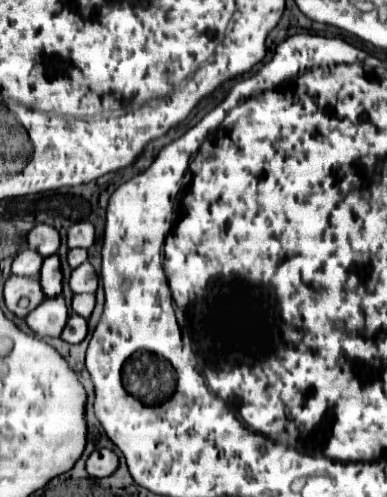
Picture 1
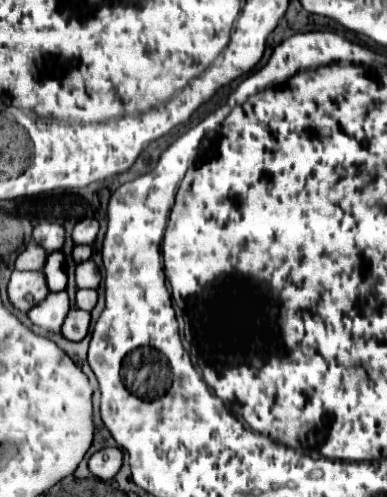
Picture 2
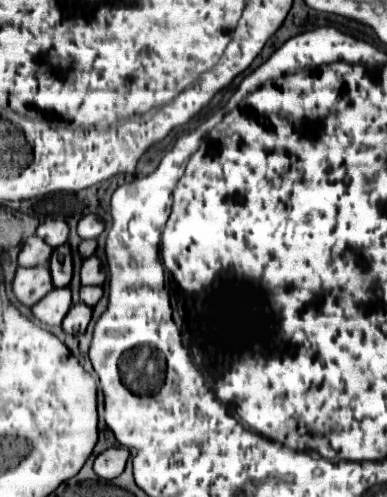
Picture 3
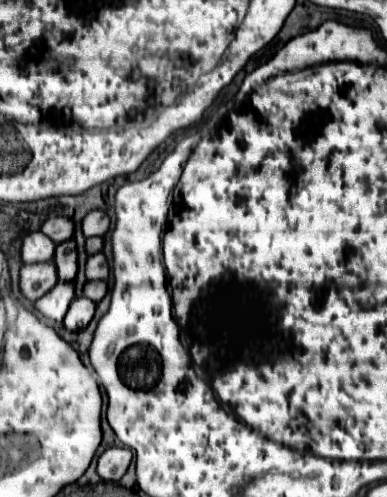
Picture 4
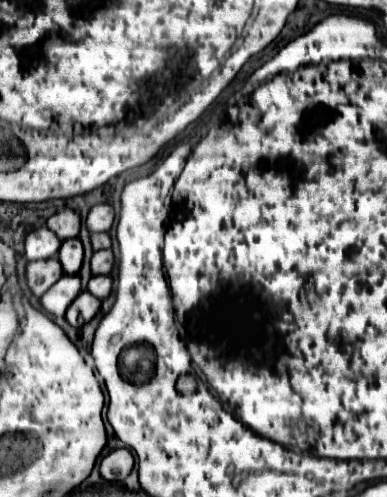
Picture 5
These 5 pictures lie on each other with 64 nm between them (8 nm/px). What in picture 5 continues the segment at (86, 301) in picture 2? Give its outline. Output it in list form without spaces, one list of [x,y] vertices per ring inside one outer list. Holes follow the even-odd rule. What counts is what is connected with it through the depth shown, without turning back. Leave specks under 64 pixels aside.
[[[104,274],[104,276],[92,276],[88,282],[88,292],[94,294],[96,298],[104,300],[108,298],[108,294],[112,292],[112,276]]]

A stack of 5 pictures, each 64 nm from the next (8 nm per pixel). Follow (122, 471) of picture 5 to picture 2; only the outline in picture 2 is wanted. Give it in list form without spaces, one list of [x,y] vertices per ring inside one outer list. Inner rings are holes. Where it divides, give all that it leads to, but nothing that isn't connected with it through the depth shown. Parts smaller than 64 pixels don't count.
[[[104,448],[90,458],[88,466],[90,472],[100,480],[110,480],[120,472],[122,462],[124,462],[124,452],[120,448]]]

